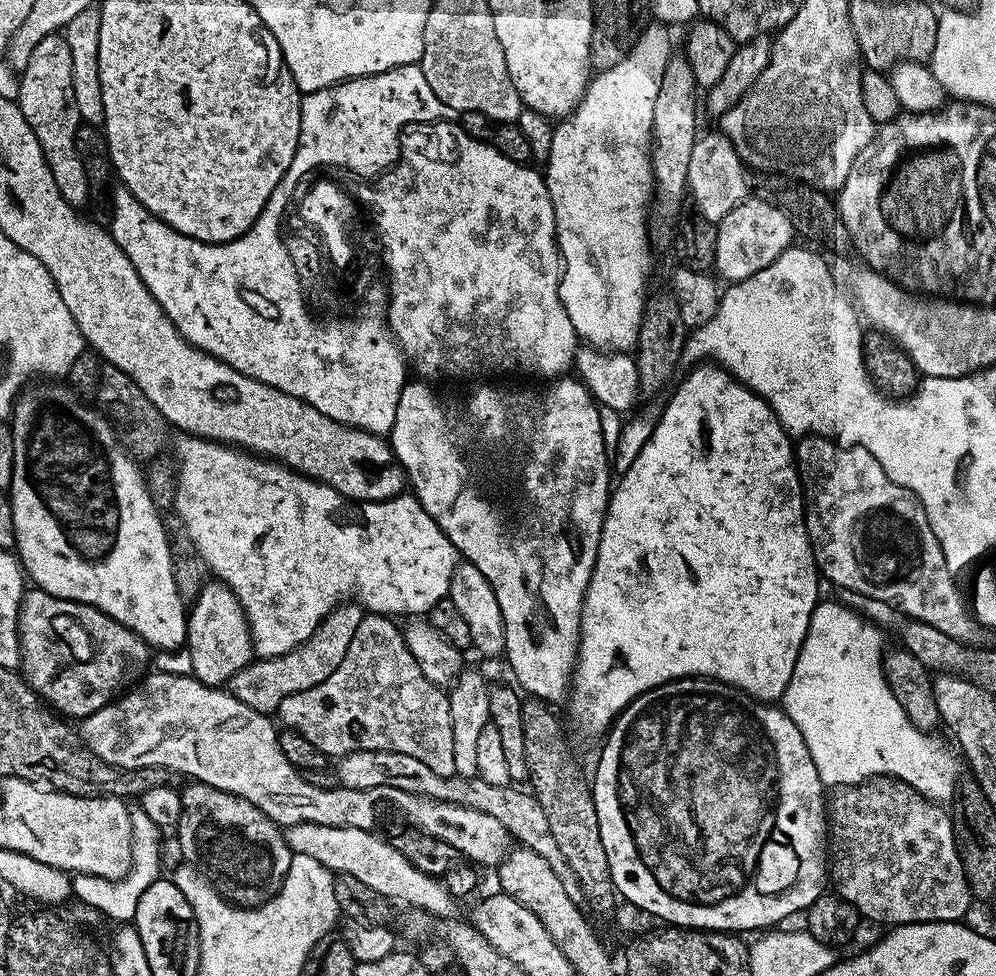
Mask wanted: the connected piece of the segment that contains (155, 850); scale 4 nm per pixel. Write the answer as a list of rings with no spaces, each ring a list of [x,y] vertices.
[[[139,806],[130,810],[131,824],[131,868],[120,880],[108,880],[98,875],[77,873],[73,877],[73,895],[103,917],[124,924],[133,921],[136,916],[138,901],[154,881],[161,879],[162,872],[162,829],[154,824]]]

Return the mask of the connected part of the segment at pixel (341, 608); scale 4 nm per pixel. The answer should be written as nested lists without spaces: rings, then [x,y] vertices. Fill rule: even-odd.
[[[345,601],[336,605],[306,642],[288,651],[286,655],[253,659],[228,679],[227,691],[258,713],[264,715],[277,713],[283,698],[321,685],[334,674],[335,670],[338,670],[349,650],[350,642],[353,641],[354,631],[364,620],[365,615],[365,609],[355,601]]]

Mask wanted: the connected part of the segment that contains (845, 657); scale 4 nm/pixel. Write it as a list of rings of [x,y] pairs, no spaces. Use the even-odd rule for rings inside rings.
[[[825,599],[817,604],[814,614],[810,618],[810,626],[806,638],[802,642],[802,650],[798,654],[798,662],[794,666],[794,674],[790,678],[790,686],[786,686],[782,697],[782,707],[784,712],[794,722],[794,726],[798,726],[798,730],[802,734],[802,738],[806,742],[806,750],[810,750],[810,758],[814,762],[814,766],[820,775],[820,781],[826,786],[843,786],[846,784],[862,784],[866,780],[874,780],[877,778],[891,778],[893,780],[901,780],[906,782],[914,790],[918,790],[928,800],[937,802],[948,802],[957,795],[958,781],[960,776],[960,764],[962,768],[962,760],[959,755],[952,753],[952,748],[940,736],[931,736],[928,732],[923,732],[919,728],[917,721],[913,717],[908,716],[906,710],[898,704],[898,699],[894,698],[891,693],[890,686],[884,677],[884,670],[881,664],[882,649],[880,650],[880,632],[868,620],[863,620],[849,605],[843,602],[835,602]]]

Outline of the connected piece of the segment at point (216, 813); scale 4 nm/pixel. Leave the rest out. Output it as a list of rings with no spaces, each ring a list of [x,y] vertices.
[[[185,783],[180,796],[182,812],[174,827],[174,834],[180,843],[180,852],[184,855],[183,863],[202,873],[225,900],[237,906],[259,906],[271,900],[284,885],[294,855],[284,840],[281,825],[262,814],[258,806],[246,802],[246,798],[211,788],[209,784]]]

